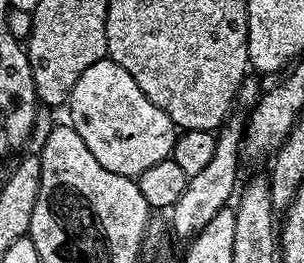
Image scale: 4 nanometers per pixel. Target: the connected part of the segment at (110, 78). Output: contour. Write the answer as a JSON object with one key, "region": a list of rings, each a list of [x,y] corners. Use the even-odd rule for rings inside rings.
{"region":[[[112,60],[91,64],[91,68],[79,76],[67,103],[68,110],[73,129],[83,136],[83,144],[91,148],[91,156],[95,156],[107,172],[136,179],[151,168],[151,164],[159,164],[173,153],[178,127],[163,108],[155,108],[155,104],[143,96],[139,84]]]}

